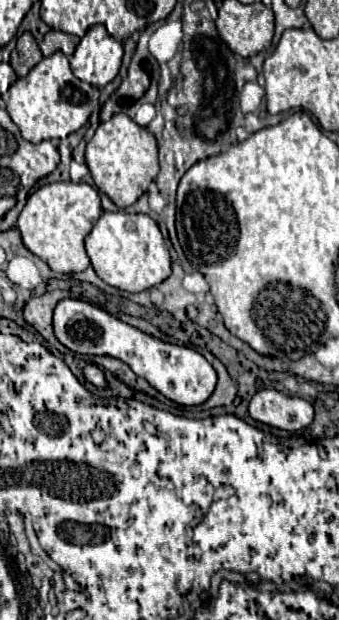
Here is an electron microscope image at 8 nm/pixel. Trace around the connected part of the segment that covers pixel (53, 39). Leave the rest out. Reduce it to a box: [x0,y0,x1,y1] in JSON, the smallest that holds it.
[40,30,80,56]

